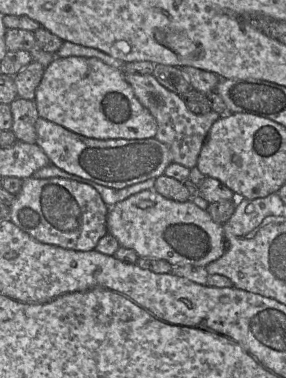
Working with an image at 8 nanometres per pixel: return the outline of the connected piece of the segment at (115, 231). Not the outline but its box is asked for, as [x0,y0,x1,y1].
[107,189,226,267]

